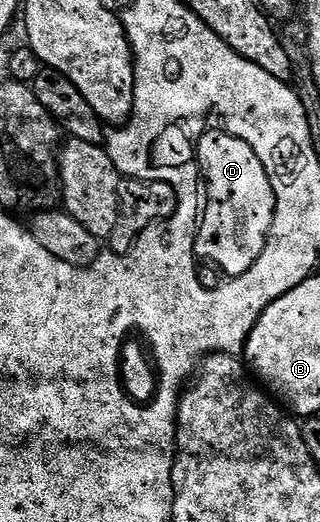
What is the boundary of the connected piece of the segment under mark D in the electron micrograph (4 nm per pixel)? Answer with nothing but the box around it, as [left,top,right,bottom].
[195,127,277,278]

